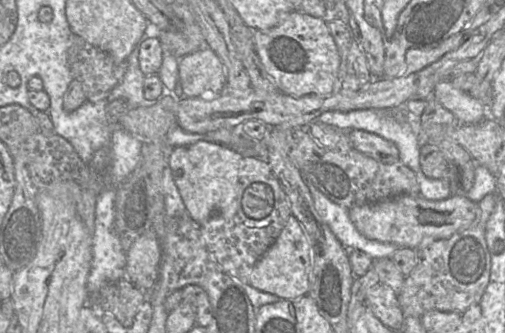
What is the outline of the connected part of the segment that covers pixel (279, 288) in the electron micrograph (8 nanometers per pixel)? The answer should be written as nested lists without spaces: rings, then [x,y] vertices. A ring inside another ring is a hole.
[[[291,214],[275,242],[256,263],[249,276],[249,284],[259,291],[282,299],[299,298],[308,293],[311,266],[312,254],[308,237],[299,221]]]

